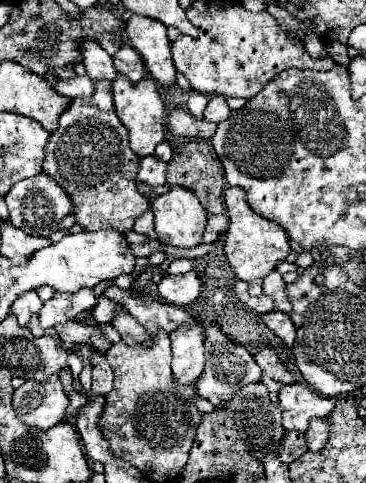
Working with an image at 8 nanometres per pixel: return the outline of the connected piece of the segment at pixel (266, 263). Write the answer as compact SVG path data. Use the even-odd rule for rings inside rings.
M235 186L227 188L225 204L227 204L227 214L229 214L229 230L225 232L225 244L223 244L225 256L227 256L233 272L237 274L237 278L249 282L251 296L261 296L263 278L271 270L275 270L275 264L279 260L285 260L287 254L291 252L289 238L281 226L277 226L275 222L269 222L263 216L259 216L257 212L253 212L253 208L247 204L247 194L243 192L243 188L235 188Z

